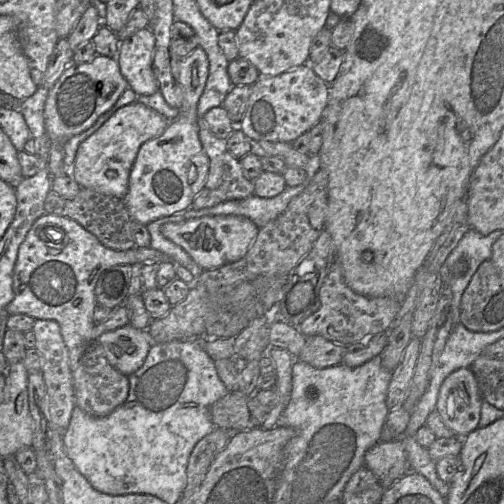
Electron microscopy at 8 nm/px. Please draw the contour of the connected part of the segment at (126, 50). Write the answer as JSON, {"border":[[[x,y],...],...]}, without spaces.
{"border":[[[148,27],[120,41],[117,56],[120,71],[137,95],[159,91],[153,72],[154,51],[155,36]]]}

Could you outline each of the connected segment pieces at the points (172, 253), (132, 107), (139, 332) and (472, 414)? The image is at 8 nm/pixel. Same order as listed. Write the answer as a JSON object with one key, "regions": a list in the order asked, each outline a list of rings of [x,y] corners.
{"regions":[[[[177,213],[171,216],[158,218],[155,221],[149,223],[146,227],[151,237],[150,247],[166,254],[170,259],[176,262],[175,264],[181,264],[184,266],[194,276],[196,276],[197,279],[199,266],[182,247],[166,238],[161,233],[161,227],[163,224],[168,222],[178,223],[182,221],[184,221],[183,214]]],[[[137,101],[119,108],[79,145],[73,178],[81,187],[123,199],[128,192],[130,172],[141,145],[161,135],[169,122],[157,111]]],[[[131,324],[106,331],[97,341],[108,362],[126,376],[130,376],[143,365],[153,344],[147,329],[137,329]]],[[[459,368],[441,385],[436,411],[456,437],[464,438],[478,428],[483,398],[470,368]]]]}

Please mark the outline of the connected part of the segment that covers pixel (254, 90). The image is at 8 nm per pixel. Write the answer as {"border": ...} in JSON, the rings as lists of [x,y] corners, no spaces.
{"border":[[[304,64],[276,76],[260,76],[251,86],[244,117],[238,128],[253,142],[272,141],[292,143],[303,133],[309,131],[322,119],[323,111],[327,105],[329,84],[324,82],[311,68]]]}

